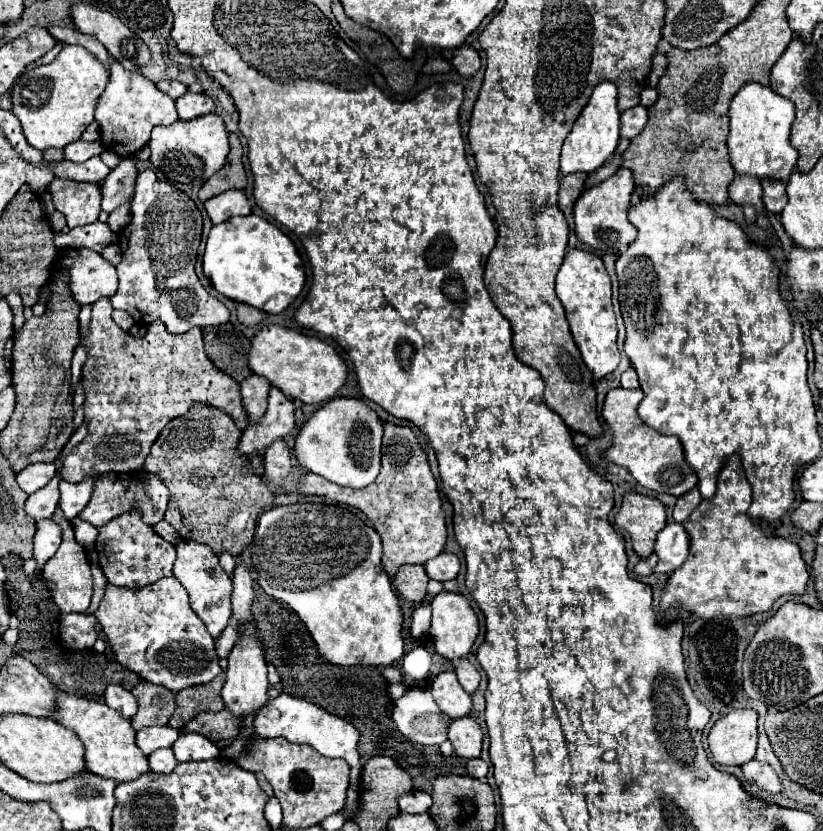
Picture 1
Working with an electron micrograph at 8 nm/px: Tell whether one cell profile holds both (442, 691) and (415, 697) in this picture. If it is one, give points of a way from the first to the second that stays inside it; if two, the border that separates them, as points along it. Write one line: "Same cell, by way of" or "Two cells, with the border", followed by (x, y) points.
Two cells, with the border (429, 687), (432, 696), (436, 701), (436, 704), (438, 704), (438, 706), (440, 707), (440, 710), (442, 710), (444, 714), (450, 716), (452, 720)

